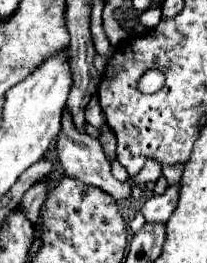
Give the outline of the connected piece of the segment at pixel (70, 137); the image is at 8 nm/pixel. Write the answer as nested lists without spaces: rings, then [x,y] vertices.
[[[64,110],[64,118],[62,118],[62,130],[58,134],[58,142],[56,142],[56,148],[58,148],[58,160],[60,164],[64,166],[64,172],[70,176],[70,178],[76,178],[78,182],[84,182],[84,184],[90,184],[90,186],[96,186],[100,190],[104,190],[106,194],[110,194],[116,202],[124,202],[130,198],[130,184],[128,182],[120,182],[112,176],[110,172],[110,162],[104,158],[104,150],[100,146],[100,142],[96,138],[90,138],[88,134],[80,134],[74,124],[72,124],[72,118],[68,114],[68,110]]]

